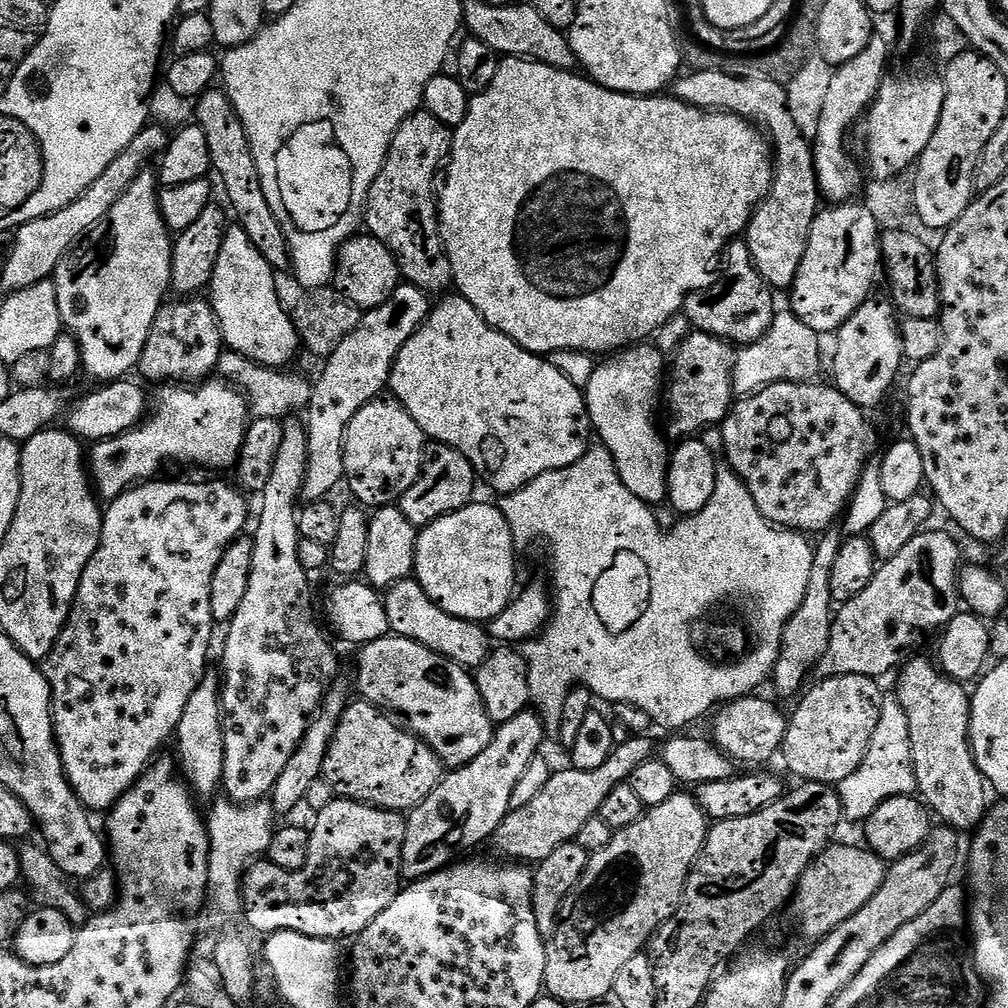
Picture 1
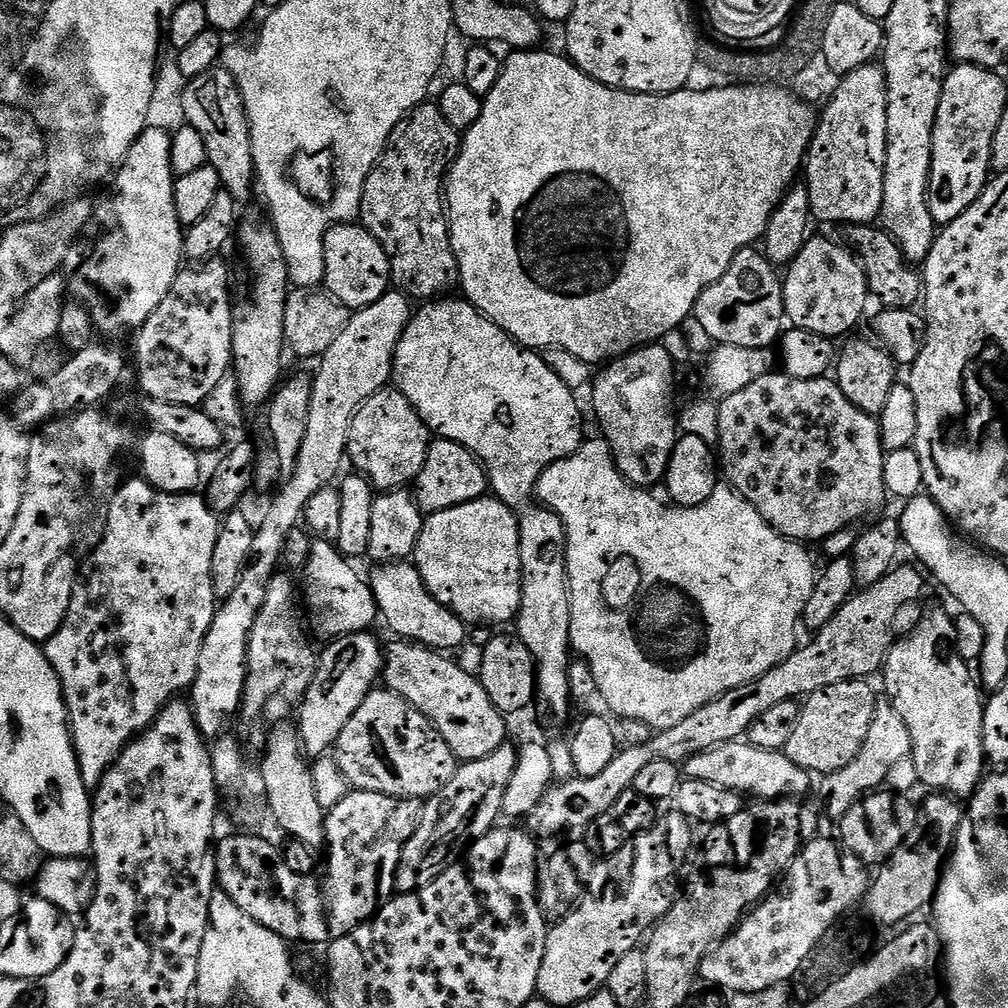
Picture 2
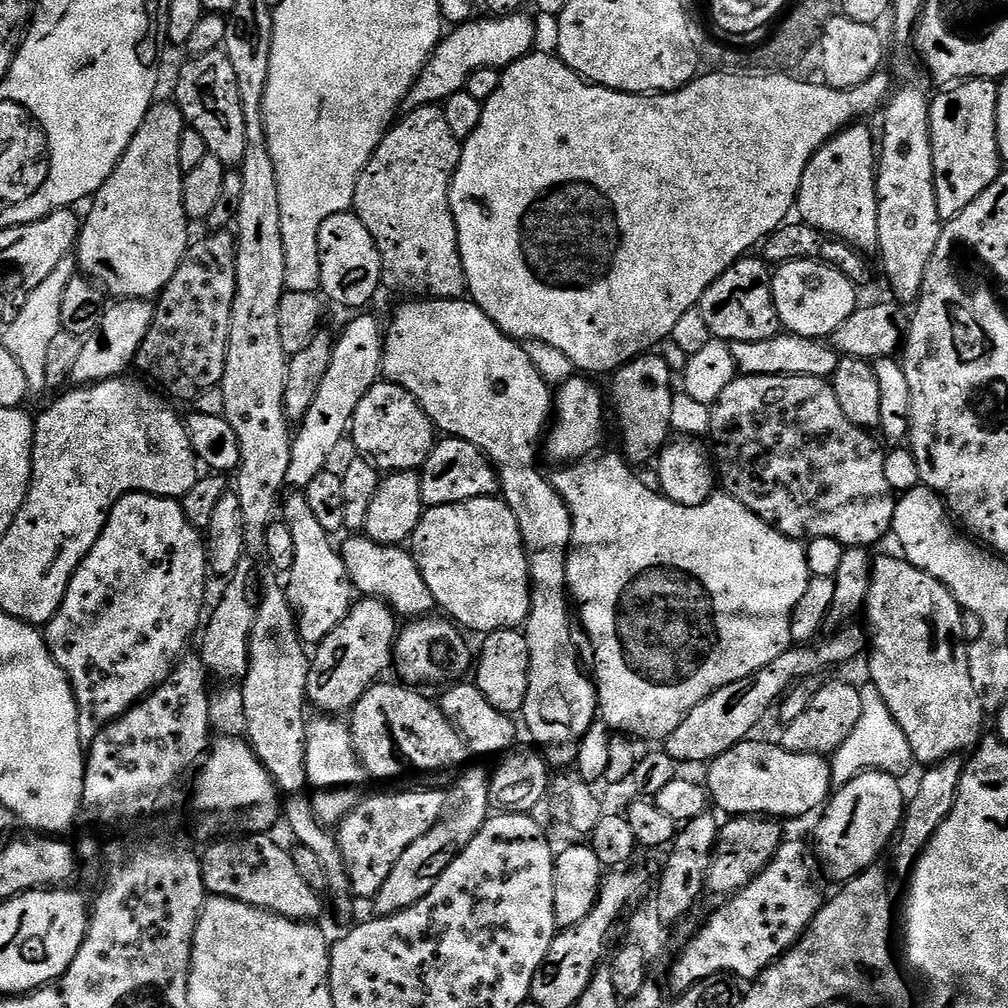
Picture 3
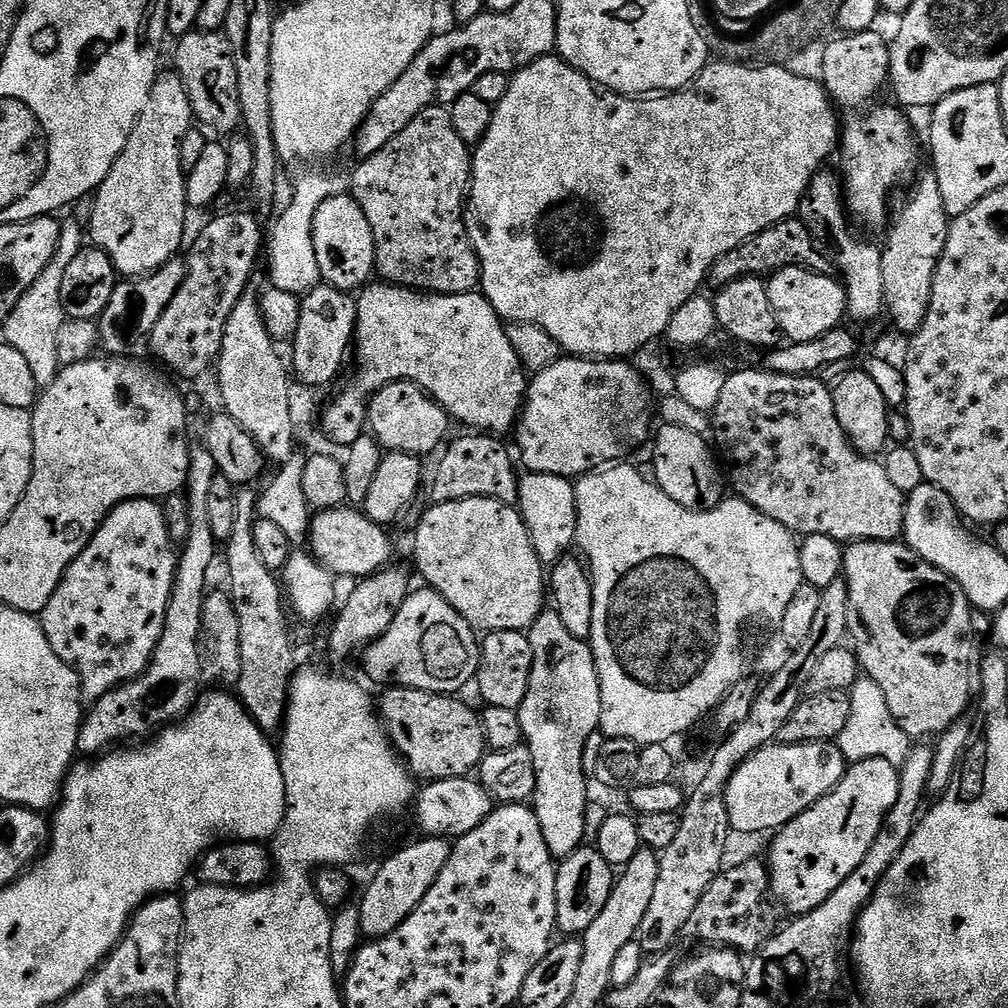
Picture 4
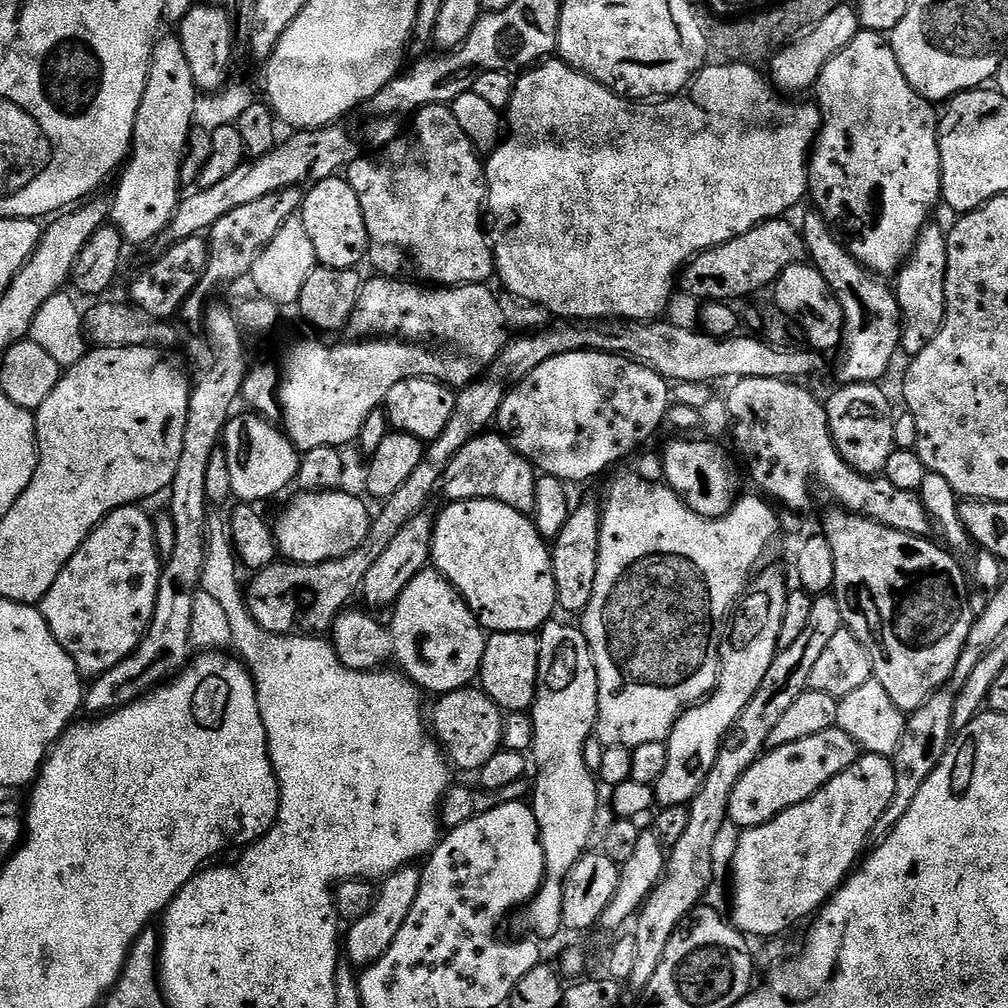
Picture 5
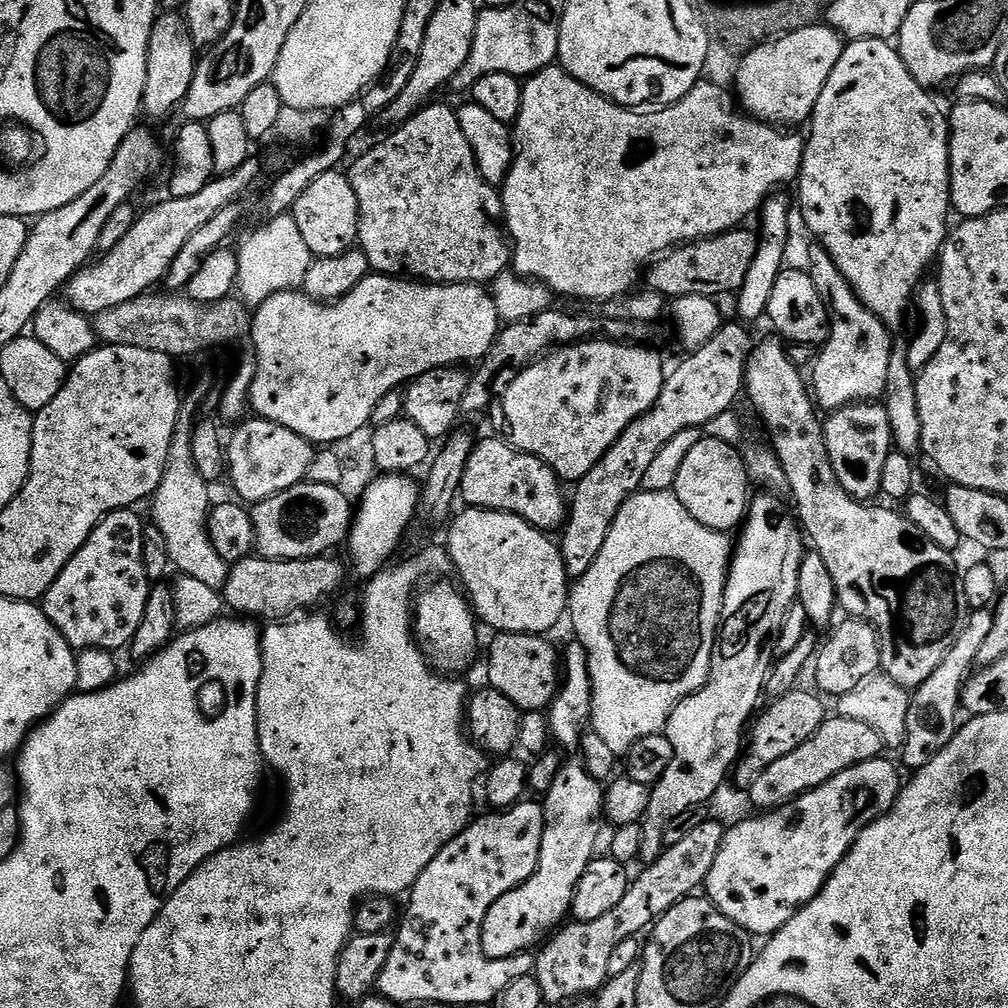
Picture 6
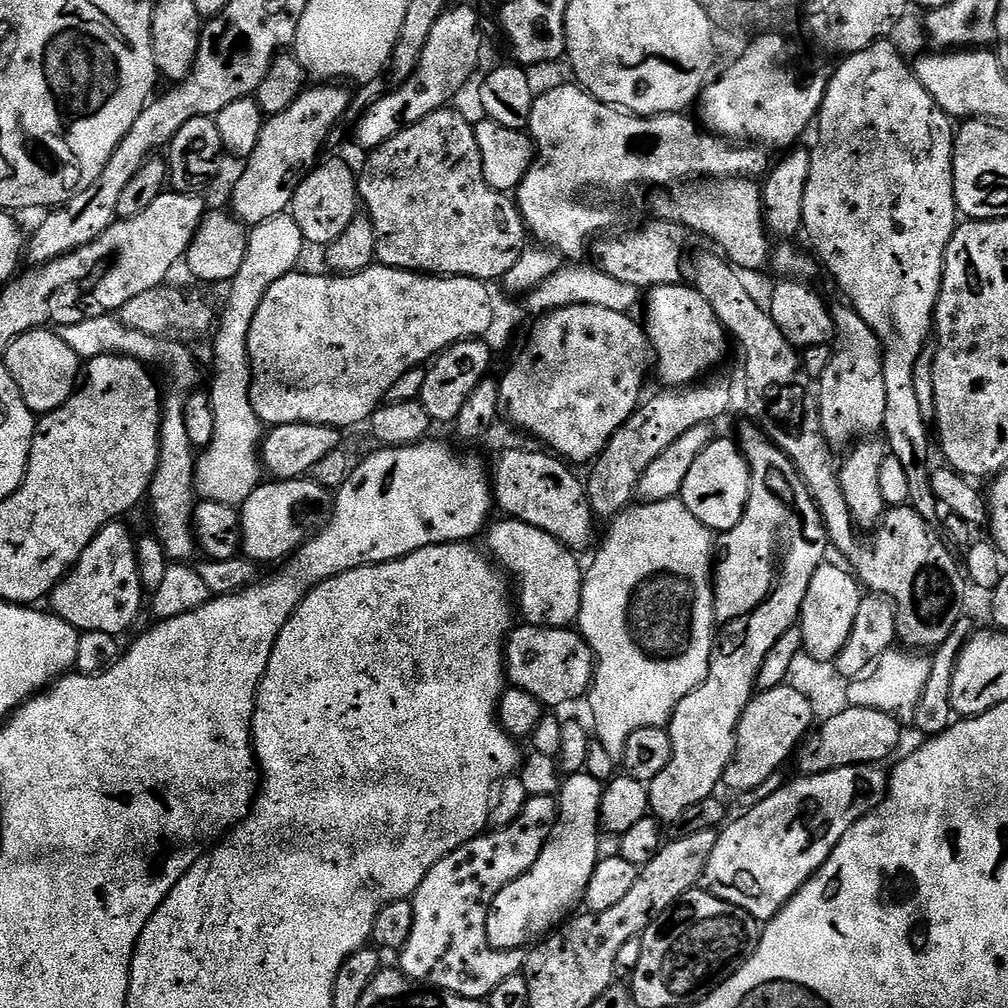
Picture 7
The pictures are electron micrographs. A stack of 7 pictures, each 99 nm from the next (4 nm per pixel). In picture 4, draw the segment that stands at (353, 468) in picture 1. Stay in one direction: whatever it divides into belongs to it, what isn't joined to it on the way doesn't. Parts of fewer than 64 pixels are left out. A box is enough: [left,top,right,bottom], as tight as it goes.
[366,380,450,458]

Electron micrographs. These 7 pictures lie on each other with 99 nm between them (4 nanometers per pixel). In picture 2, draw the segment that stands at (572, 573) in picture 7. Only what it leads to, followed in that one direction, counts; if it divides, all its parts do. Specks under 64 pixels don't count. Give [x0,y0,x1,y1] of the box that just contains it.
[414,498,522,625]

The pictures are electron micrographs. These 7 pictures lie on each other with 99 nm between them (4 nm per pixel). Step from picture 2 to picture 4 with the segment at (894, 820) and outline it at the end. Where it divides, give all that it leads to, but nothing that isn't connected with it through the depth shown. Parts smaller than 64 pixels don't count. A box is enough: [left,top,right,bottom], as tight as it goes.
[766,758,900,917]

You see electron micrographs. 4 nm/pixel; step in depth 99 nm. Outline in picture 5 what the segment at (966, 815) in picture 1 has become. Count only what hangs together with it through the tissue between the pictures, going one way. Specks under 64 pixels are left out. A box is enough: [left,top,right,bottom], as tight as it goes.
[822,506,974,714]

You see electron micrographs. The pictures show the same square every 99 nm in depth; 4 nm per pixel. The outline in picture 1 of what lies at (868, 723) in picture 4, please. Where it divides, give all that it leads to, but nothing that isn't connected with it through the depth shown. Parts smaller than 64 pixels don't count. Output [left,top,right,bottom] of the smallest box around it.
[838,695,917,822]

